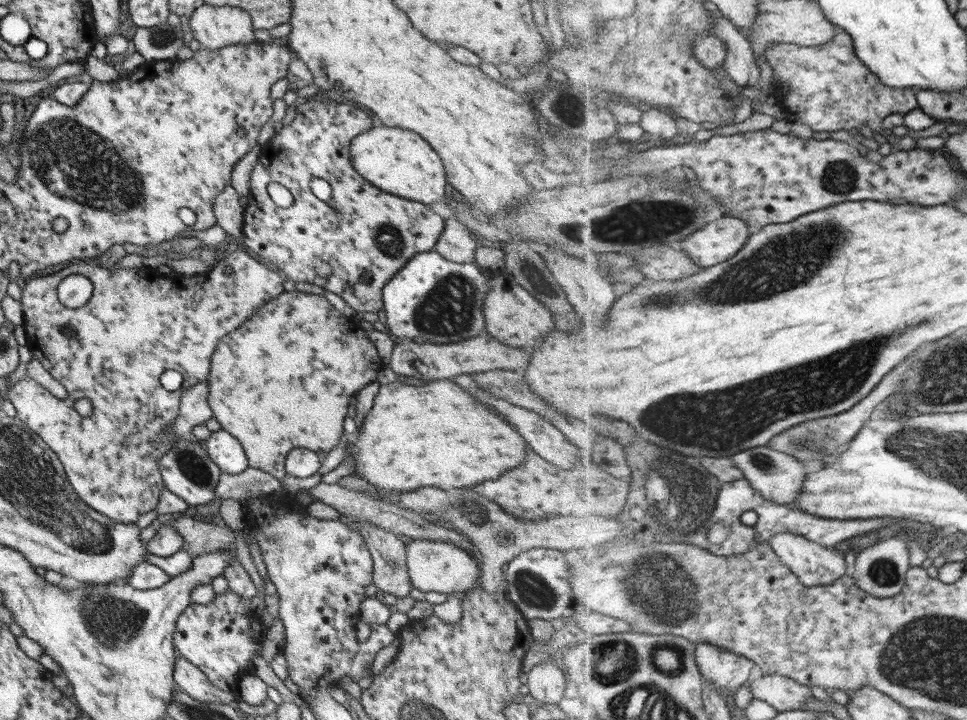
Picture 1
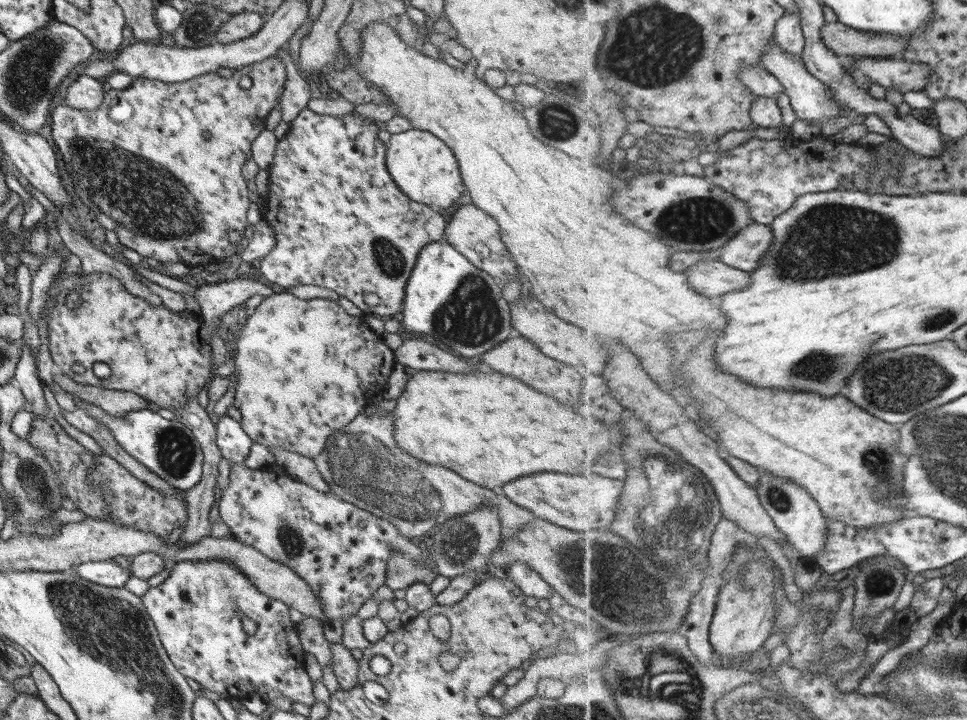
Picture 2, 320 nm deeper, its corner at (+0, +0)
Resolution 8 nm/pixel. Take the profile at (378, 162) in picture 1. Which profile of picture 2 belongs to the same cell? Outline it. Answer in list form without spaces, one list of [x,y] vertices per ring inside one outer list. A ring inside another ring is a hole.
[[[413,128],[387,136],[385,166],[405,196],[436,210],[447,209],[455,203],[464,186],[455,155],[443,141],[430,132]]]

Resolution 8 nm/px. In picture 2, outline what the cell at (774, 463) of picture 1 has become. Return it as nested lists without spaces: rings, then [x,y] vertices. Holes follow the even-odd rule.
[[[759,468],[762,477],[758,484],[758,494],[763,506],[771,515],[779,530],[786,534],[788,542],[798,550],[801,557],[814,561],[819,553],[826,548],[828,539],[828,519],[822,513],[819,503],[807,493],[807,489],[797,482],[792,482],[783,476],[769,474],[766,470]]]

